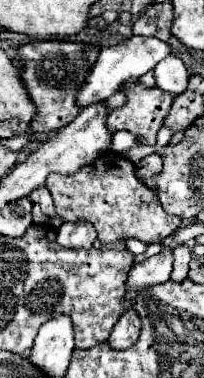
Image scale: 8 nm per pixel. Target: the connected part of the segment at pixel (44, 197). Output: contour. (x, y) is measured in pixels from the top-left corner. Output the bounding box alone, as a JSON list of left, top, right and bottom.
[29,187,55,217]

